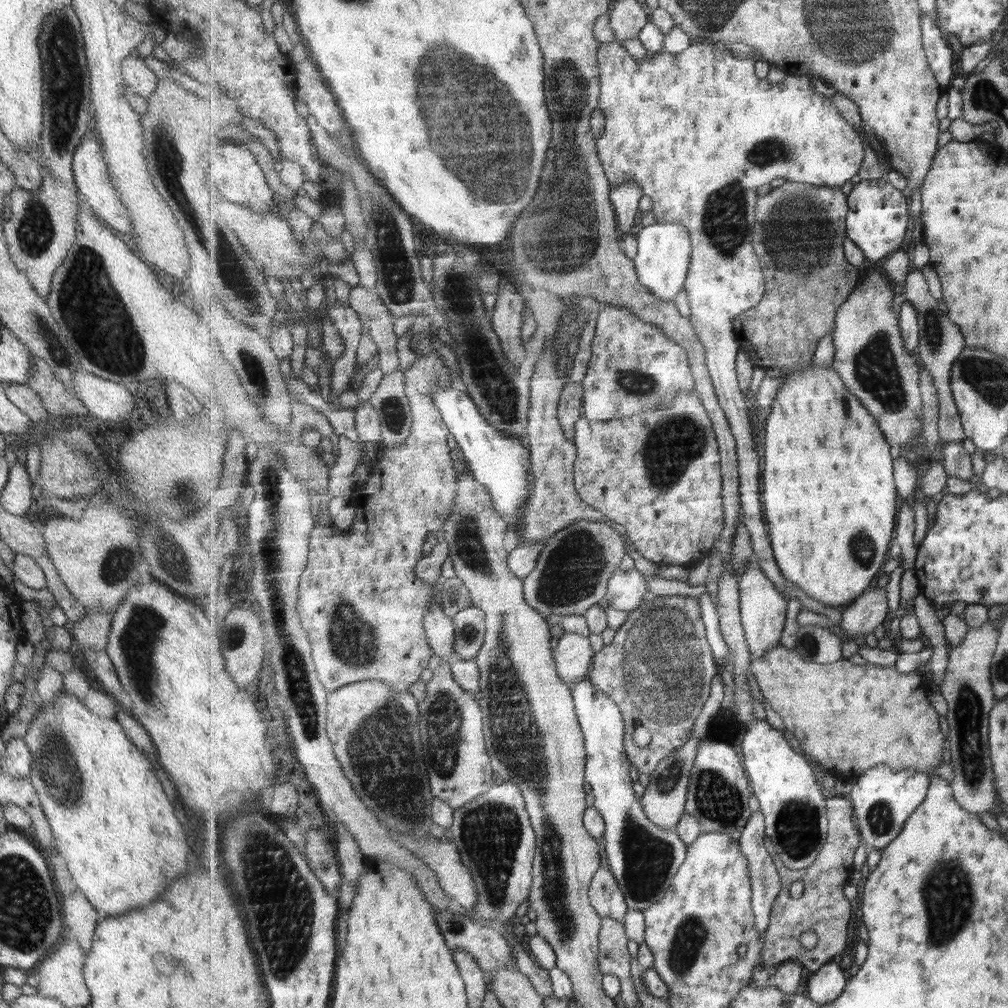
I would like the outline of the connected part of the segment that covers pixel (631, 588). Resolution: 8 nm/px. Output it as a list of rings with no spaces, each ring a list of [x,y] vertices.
[[[632,568],[628,571],[617,569],[609,579],[606,600],[617,610],[633,612],[646,602],[645,594],[649,594],[649,586],[644,575]]]

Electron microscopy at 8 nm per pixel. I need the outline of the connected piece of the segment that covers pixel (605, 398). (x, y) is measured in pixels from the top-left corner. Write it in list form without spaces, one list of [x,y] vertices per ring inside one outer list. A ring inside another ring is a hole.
[[[602,304],[601,310],[599,310],[599,318],[596,326],[595,338],[593,339],[593,356],[586,374],[586,377],[582,381],[584,386],[584,416],[589,420],[613,420],[613,419],[625,419],[632,416],[639,415],[647,411],[655,411],[657,408],[665,408],[671,406],[669,400],[674,400],[680,392],[691,392],[696,388],[696,378],[692,371],[692,362],[690,361],[688,352],[680,344],[677,344],[671,337],[666,335],[666,332],[659,326],[649,321],[641,320],[635,313],[627,308],[621,308],[621,306],[611,306],[611,304]]]

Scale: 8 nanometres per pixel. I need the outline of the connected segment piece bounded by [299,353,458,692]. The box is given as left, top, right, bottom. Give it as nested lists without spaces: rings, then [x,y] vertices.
[[[437,353],[418,355],[415,364],[409,370],[405,370],[404,375],[406,393],[412,406],[414,420],[412,434],[409,435],[405,443],[393,446],[393,449],[385,446],[384,455],[381,460],[377,461],[376,466],[372,467],[369,480],[365,484],[353,488],[354,491],[352,491],[350,497],[357,511],[355,511],[353,524],[348,528],[349,536],[347,536],[347,532],[343,532],[343,529],[335,528],[335,525],[331,525],[333,528],[316,525],[313,529],[313,534],[310,534],[308,565],[303,573],[303,578],[301,578],[299,591],[299,594],[301,594],[299,596],[299,614],[301,620],[303,620],[305,630],[309,632],[311,644],[313,644],[313,658],[315,658],[318,676],[321,678],[321,682],[325,684],[327,690],[337,690],[337,688],[341,688],[345,684],[353,684],[353,682],[361,682],[361,680],[383,680],[385,685],[389,686],[389,689],[392,689],[394,692],[409,691],[413,685],[420,682],[419,679],[421,679],[423,671],[429,667],[429,661],[435,655],[434,650],[429,645],[428,634],[424,625],[426,614],[430,612],[430,606],[432,606],[432,598],[434,598],[433,589],[432,585],[416,575],[416,568],[420,564],[420,560],[424,558],[423,549],[425,548],[424,544],[426,544],[425,540],[427,540],[428,534],[432,530],[442,530],[442,526],[444,526],[445,521],[452,514],[452,508],[456,504],[458,474],[457,470],[455,470],[455,461],[451,458],[451,448],[447,444],[450,430],[432,397],[435,389],[451,388],[451,380],[449,379],[449,368],[445,366],[443,358]]]

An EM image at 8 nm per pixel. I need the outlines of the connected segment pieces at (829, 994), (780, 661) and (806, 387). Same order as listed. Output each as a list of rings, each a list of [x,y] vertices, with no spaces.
[[[834,959],[825,963],[819,971],[811,974],[808,978],[806,994],[817,1004],[827,1004],[843,994],[848,981],[847,971],[839,966],[838,960]]]
[[[783,645],[769,650],[763,658],[752,656],[750,671],[764,698],[782,718],[784,727],[796,737],[806,754],[844,780],[852,781],[883,763],[897,772],[913,769],[927,774],[931,774],[935,766],[943,764],[943,748],[948,747],[948,739],[941,732],[937,710],[927,700],[931,682],[916,671],[901,674],[894,667],[882,668],[875,664],[862,666],[849,659],[823,665],[805,662],[797,649],[787,649]]]
[[[811,365],[802,371],[784,374],[783,384],[773,402],[772,413],[765,420],[764,427],[764,471],[762,472],[765,486],[764,512],[768,520],[768,531],[772,540],[773,550],[780,564],[781,572],[786,578],[795,583],[811,598],[829,607],[848,605],[855,602],[865,591],[873,587],[876,578],[883,568],[889,554],[889,544],[894,539],[895,516],[898,515],[897,502],[899,502],[898,488],[895,486],[894,460],[891,456],[891,446],[884,435],[877,419],[871,416],[861,399],[844,383],[837,369],[831,367],[818,367]]]

